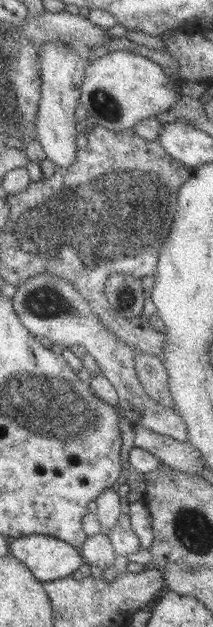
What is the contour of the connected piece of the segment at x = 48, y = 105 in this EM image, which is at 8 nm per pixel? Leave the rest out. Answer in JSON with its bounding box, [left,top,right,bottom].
[36,41,88,168]

